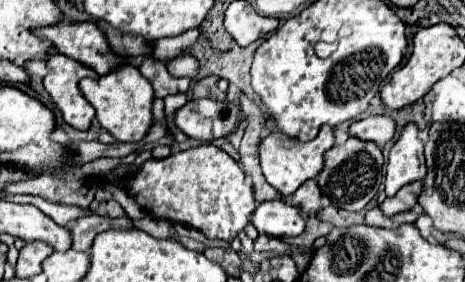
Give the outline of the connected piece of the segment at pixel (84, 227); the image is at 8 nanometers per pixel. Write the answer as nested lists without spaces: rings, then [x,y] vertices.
[[[99,214],[83,216],[71,228],[71,238],[73,238],[71,248],[73,250],[87,250],[91,246],[93,236],[97,236],[101,230],[109,230],[109,228],[115,228],[115,230],[131,230],[135,226],[133,226],[133,220],[127,218],[127,216],[117,218],[117,220],[105,218],[105,216],[99,216]]]

